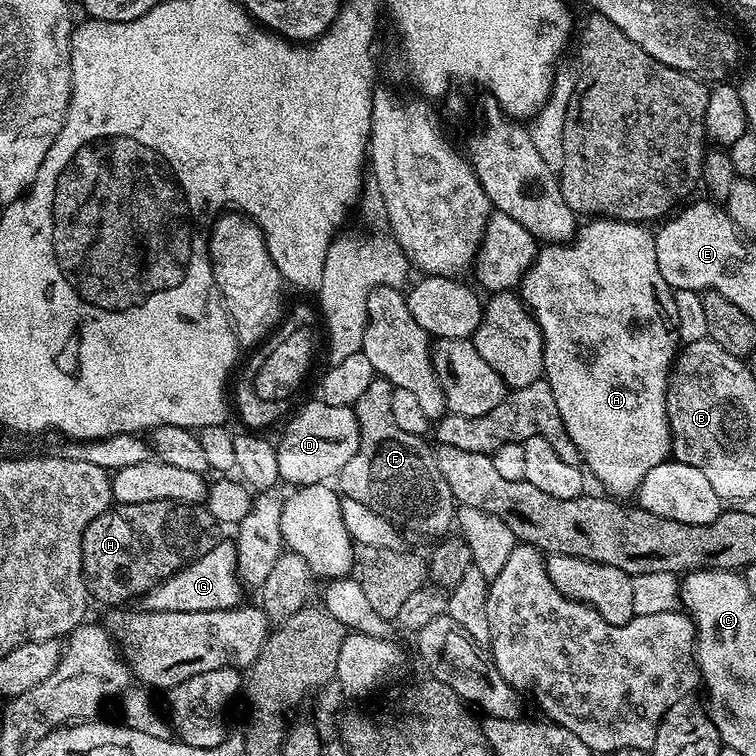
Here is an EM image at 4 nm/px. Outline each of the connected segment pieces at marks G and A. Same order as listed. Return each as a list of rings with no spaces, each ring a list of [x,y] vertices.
[[[217,542],[209,552],[190,561],[185,568],[179,568],[170,578],[159,580],[150,591],[139,597],[138,604],[146,612],[226,610],[241,603],[239,587],[241,588],[236,571],[236,545],[232,542]]]
[[[592,218],[577,227],[575,237],[567,244],[544,244],[536,253],[536,261],[528,268],[528,272],[520,279],[518,295],[524,307],[531,312],[540,333],[544,335],[544,375],[550,390],[554,394],[554,402],[558,402],[558,414],[562,414],[562,422],[566,426],[566,434],[578,446],[583,467],[601,484],[603,491],[612,498],[631,497],[639,488],[642,478],[654,470],[663,460],[669,459],[672,450],[672,435],[666,414],[666,392],[668,374],[678,355],[680,335],[676,329],[676,307],[672,297],[673,289],[668,287],[666,278],[658,270],[658,254],[656,253],[656,237],[647,232],[645,225],[631,220],[610,220]]]

